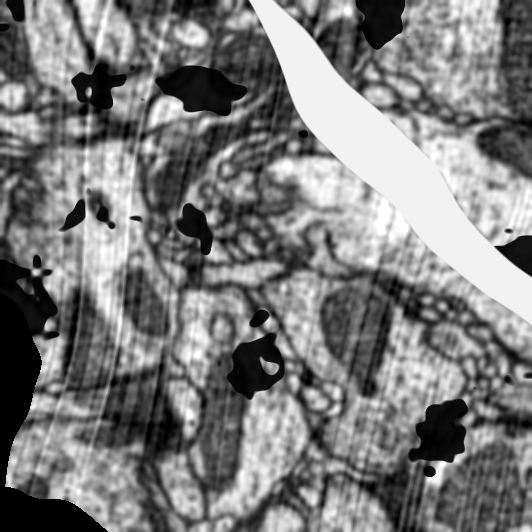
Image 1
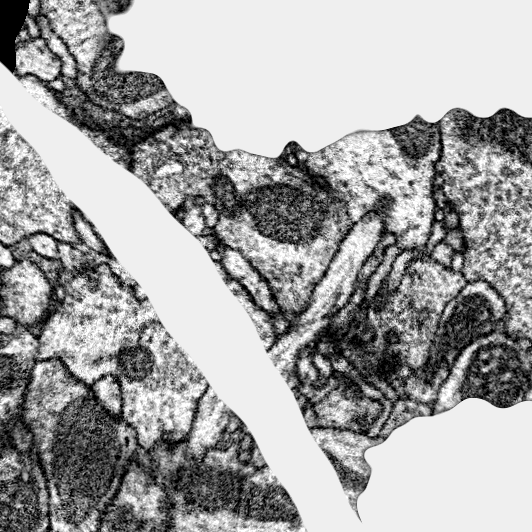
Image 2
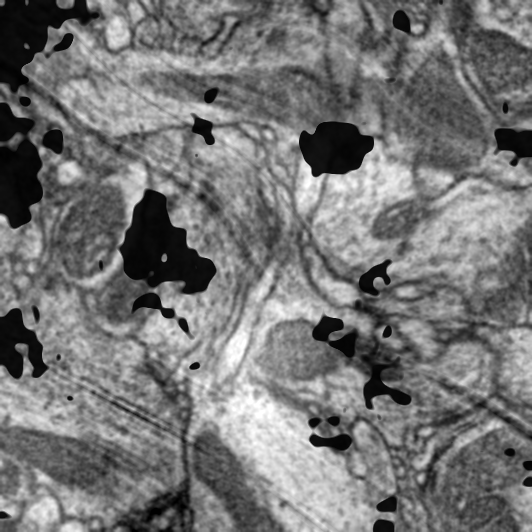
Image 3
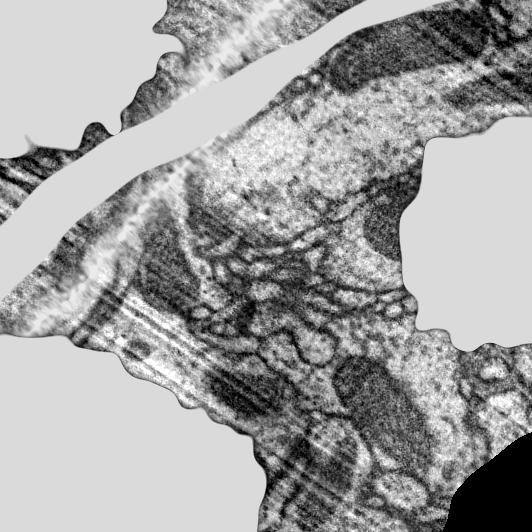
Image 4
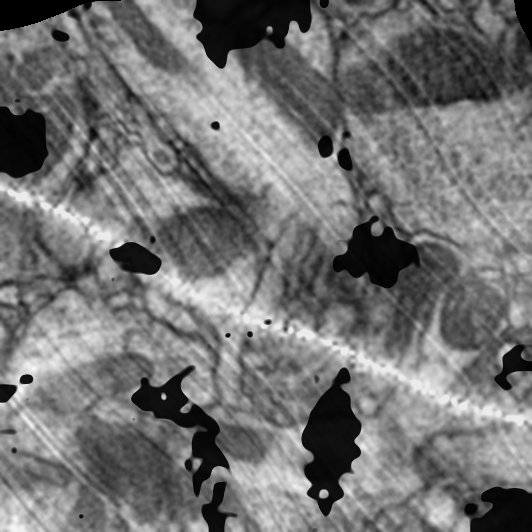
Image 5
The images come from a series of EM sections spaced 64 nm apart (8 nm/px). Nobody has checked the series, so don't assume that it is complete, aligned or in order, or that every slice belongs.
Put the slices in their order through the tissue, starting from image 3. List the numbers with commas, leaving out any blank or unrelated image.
3, 2, 5, 1, 4

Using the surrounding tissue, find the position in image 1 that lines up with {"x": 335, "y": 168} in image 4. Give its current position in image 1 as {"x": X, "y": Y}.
{"x": 359, "y": 240}

